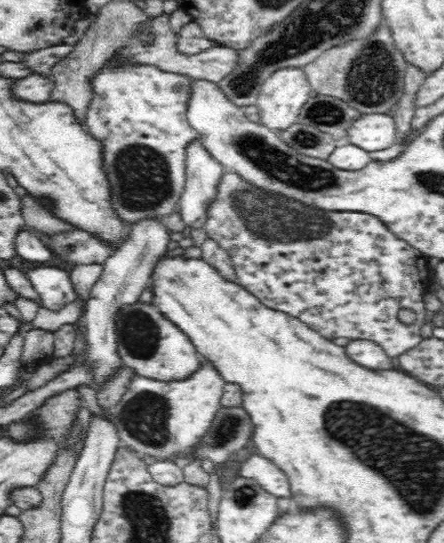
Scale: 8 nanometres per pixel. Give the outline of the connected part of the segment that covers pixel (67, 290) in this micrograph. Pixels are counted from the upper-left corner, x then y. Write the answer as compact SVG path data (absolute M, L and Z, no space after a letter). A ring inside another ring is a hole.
M57 267L27 268L26 278L40 296L41 306L49 310L61 310L78 298L70 273Z

